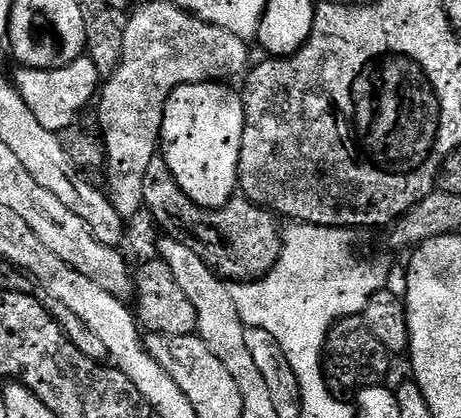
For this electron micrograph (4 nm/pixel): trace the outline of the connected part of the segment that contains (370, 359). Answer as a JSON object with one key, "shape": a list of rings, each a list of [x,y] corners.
{"shape":[[[348,316],[330,327],[330,333],[322,343],[320,353],[320,375],[326,383],[326,391],[338,398],[363,392],[365,388],[376,388],[383,383],[390,368],[391,357],[386,348],[372,338],[366,324],[358,316]]]}

